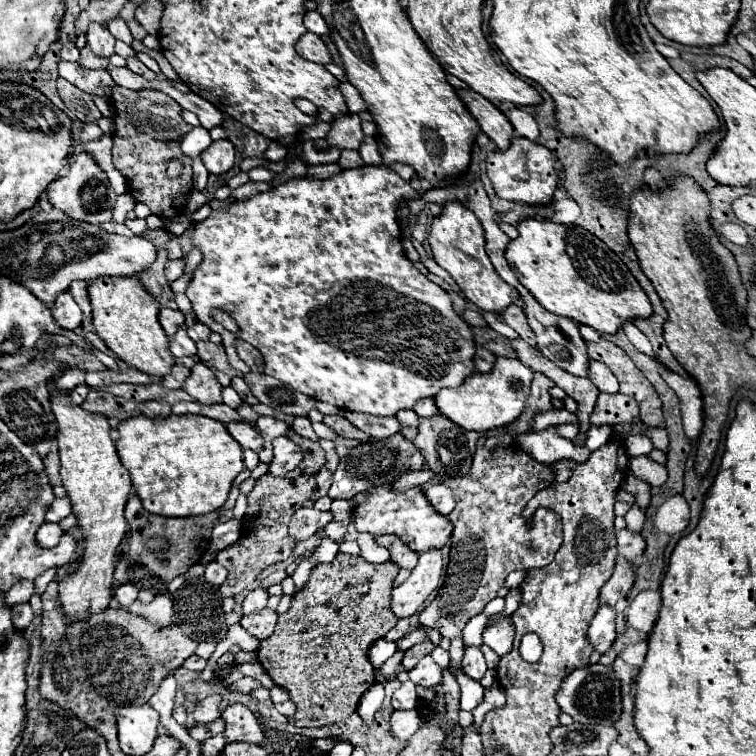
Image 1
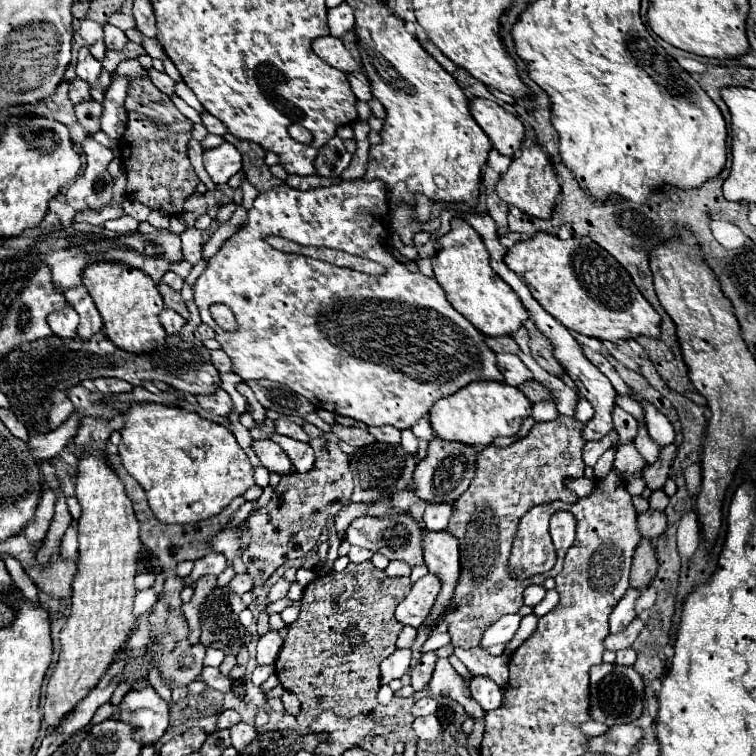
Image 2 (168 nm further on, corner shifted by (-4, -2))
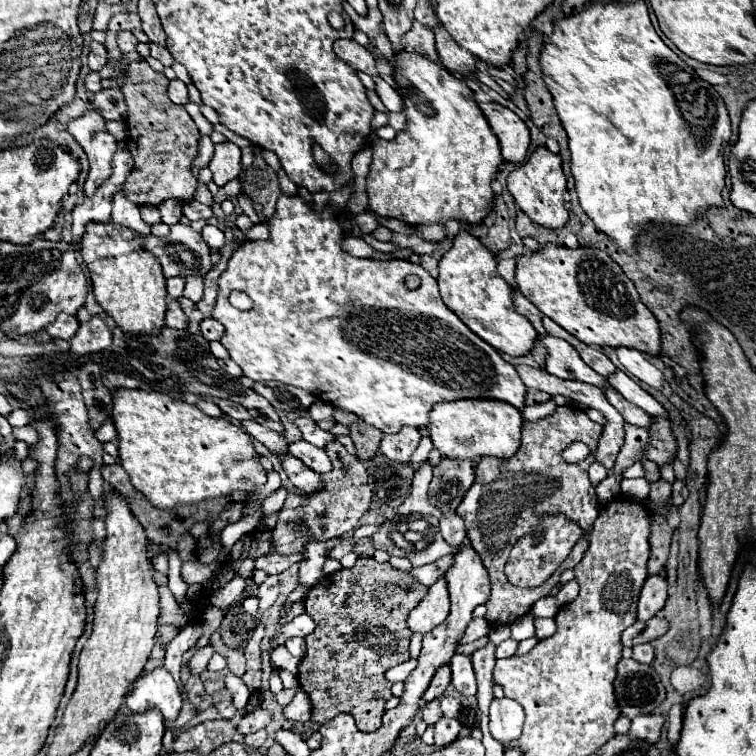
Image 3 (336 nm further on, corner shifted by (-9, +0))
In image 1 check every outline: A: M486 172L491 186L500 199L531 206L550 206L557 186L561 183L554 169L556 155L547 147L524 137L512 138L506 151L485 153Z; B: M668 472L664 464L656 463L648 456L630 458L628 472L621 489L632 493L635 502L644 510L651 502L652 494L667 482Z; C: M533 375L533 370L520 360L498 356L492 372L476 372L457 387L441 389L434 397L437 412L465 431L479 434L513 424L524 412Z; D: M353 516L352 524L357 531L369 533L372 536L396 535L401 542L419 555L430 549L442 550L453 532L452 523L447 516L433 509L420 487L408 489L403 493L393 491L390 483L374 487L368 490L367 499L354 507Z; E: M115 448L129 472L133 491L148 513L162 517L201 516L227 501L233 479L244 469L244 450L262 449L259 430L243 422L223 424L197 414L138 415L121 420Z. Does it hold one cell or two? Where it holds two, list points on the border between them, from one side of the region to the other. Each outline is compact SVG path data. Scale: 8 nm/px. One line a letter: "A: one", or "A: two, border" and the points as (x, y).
A: one
B: two, border (628, 472), (630, 471), (642, 478), (653, 491)
C: one
D: one
E: two, border (225, 424), (224, 427), (228, 433), (244, 449)

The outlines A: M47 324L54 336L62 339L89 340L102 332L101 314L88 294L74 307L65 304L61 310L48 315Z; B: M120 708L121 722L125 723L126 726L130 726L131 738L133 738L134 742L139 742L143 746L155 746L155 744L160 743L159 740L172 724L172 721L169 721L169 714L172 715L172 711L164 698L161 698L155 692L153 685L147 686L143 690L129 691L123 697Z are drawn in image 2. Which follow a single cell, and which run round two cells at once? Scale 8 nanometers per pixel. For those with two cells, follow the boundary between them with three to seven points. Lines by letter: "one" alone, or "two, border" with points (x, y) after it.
A: two, border (74, 307), (79, 318), (76, 338)
B: one

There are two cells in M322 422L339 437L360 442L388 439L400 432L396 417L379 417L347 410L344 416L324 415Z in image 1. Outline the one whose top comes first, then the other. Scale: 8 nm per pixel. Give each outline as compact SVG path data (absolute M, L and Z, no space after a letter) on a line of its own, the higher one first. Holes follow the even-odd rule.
M345 410L344 417L361 432L369 434L372 440L388 439L400 431L396 417L379 417Z
M324 415L322 422L325 423L327 427L333 429L339 437L354 439L360 442L372 440L372 437L369 436L369 434L361 432L360 429L354 427L354 425L352 425L352 423L344 416Z

